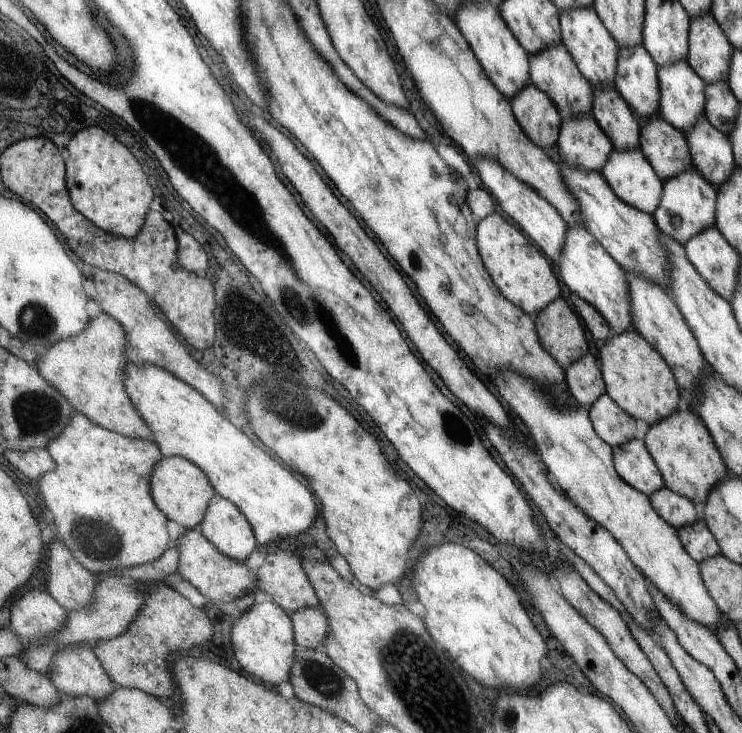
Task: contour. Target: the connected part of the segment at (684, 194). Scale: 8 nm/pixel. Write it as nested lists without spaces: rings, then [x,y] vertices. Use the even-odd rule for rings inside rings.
[[[694,166],[679,176],[664,181],[664,197],[652,215],[659,231],[682,245],[704,230],[715,226],[719,192]]]

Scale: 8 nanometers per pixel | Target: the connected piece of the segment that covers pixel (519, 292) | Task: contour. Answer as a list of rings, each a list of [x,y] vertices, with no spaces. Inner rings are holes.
[[[494,212],[480,220],[477,226],[477,245],[493,282],[501,294],[528,315],[535,316],[560,296],[560,282],[540,250],[502,213]]]

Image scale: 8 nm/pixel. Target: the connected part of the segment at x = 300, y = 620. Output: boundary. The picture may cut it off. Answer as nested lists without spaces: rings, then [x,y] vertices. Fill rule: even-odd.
[[[306,606],[292,612],[296,644],[301,648],[322,648],[328,630],[328,619],[318,607]]]

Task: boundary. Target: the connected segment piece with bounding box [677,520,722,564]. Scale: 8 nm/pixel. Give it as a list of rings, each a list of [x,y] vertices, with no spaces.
[[[700,520],[692,526],[684,526],[677,530],[685,550],[699,564],[708,557],[716,557],[722,554],[720,544],[703,521]]]

